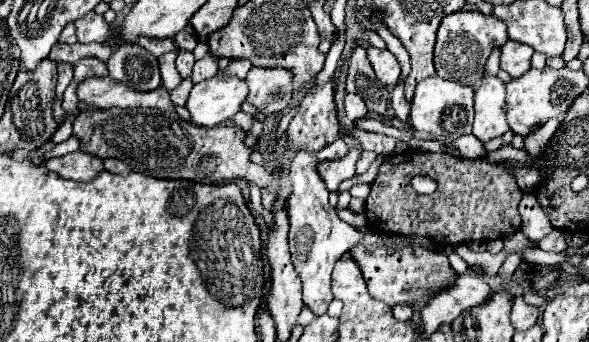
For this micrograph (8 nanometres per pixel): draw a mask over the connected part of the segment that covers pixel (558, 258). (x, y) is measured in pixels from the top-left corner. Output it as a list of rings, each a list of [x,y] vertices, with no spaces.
[[[534,247],[534,249],[528,249],[528,251],[522,255],[522,259],[524,259],[526,263],[530,263],[530,265],[544,267],[544,265],[560,265],[560,263],[566,262],[567,254],[564,252],[546,253],[546,251]]]

